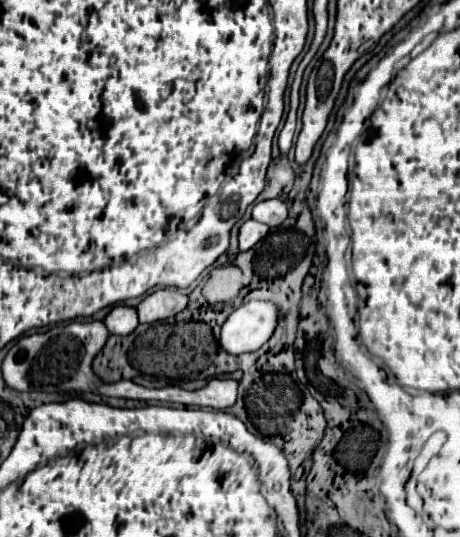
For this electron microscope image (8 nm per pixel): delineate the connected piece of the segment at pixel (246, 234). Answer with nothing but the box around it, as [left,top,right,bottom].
[239,219,269,251]

